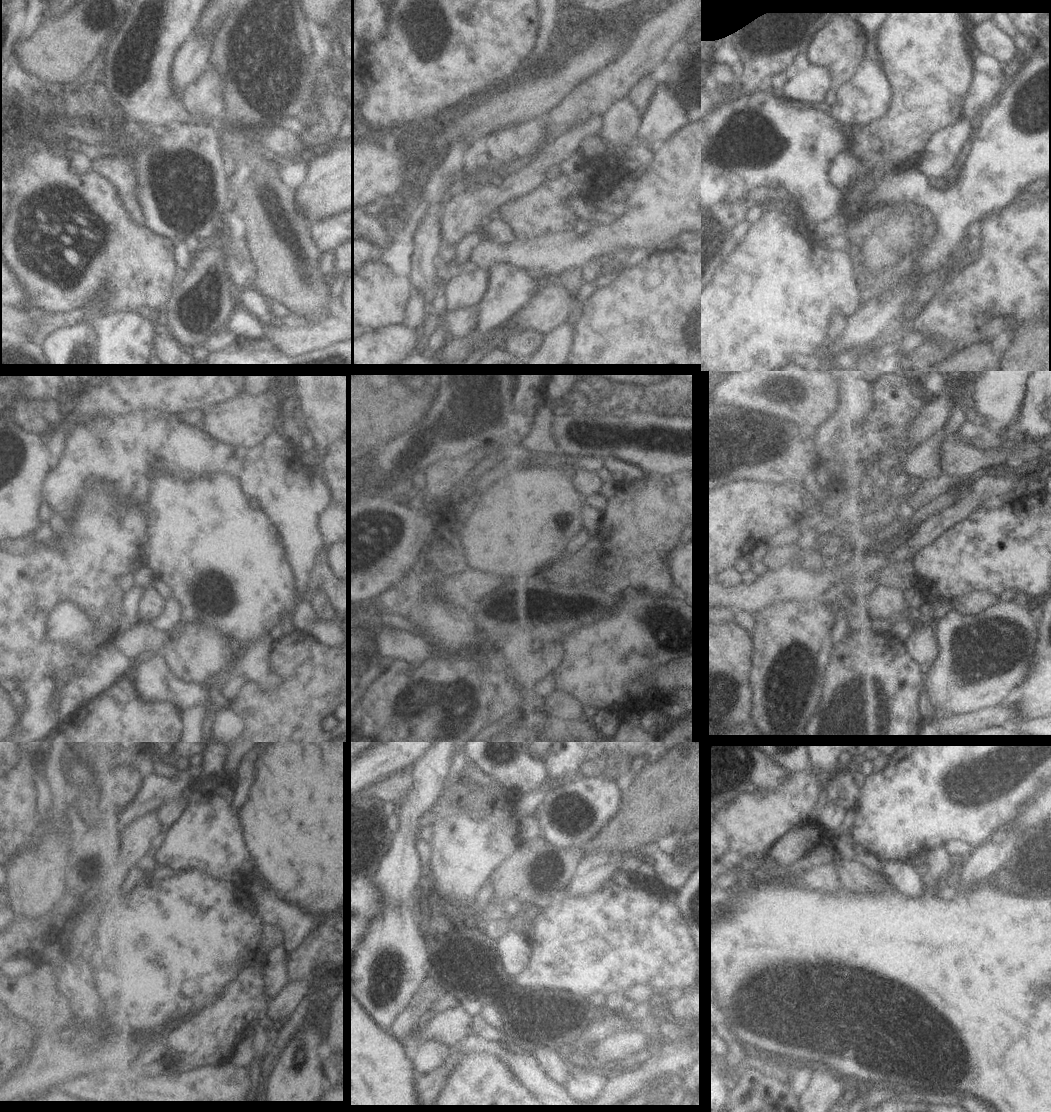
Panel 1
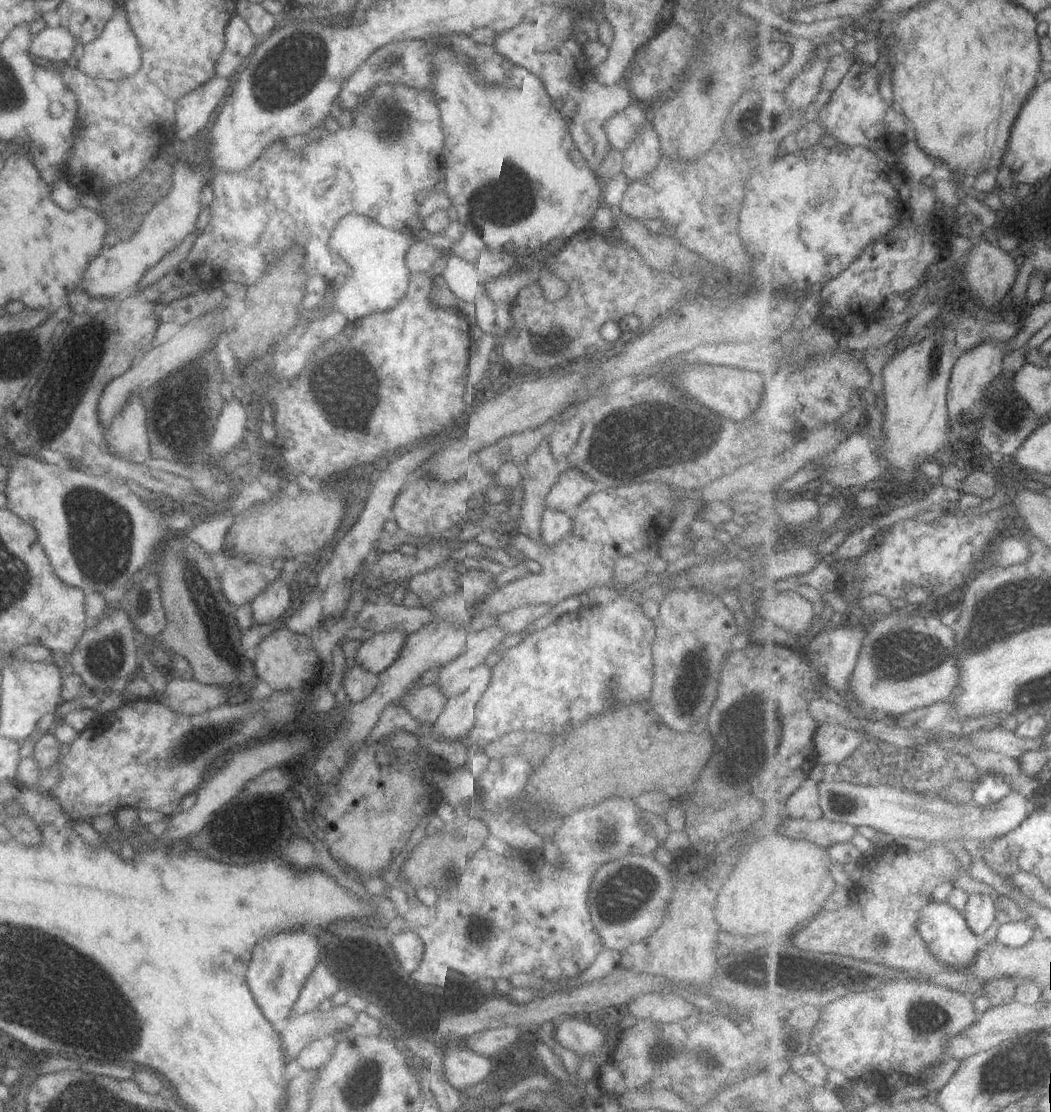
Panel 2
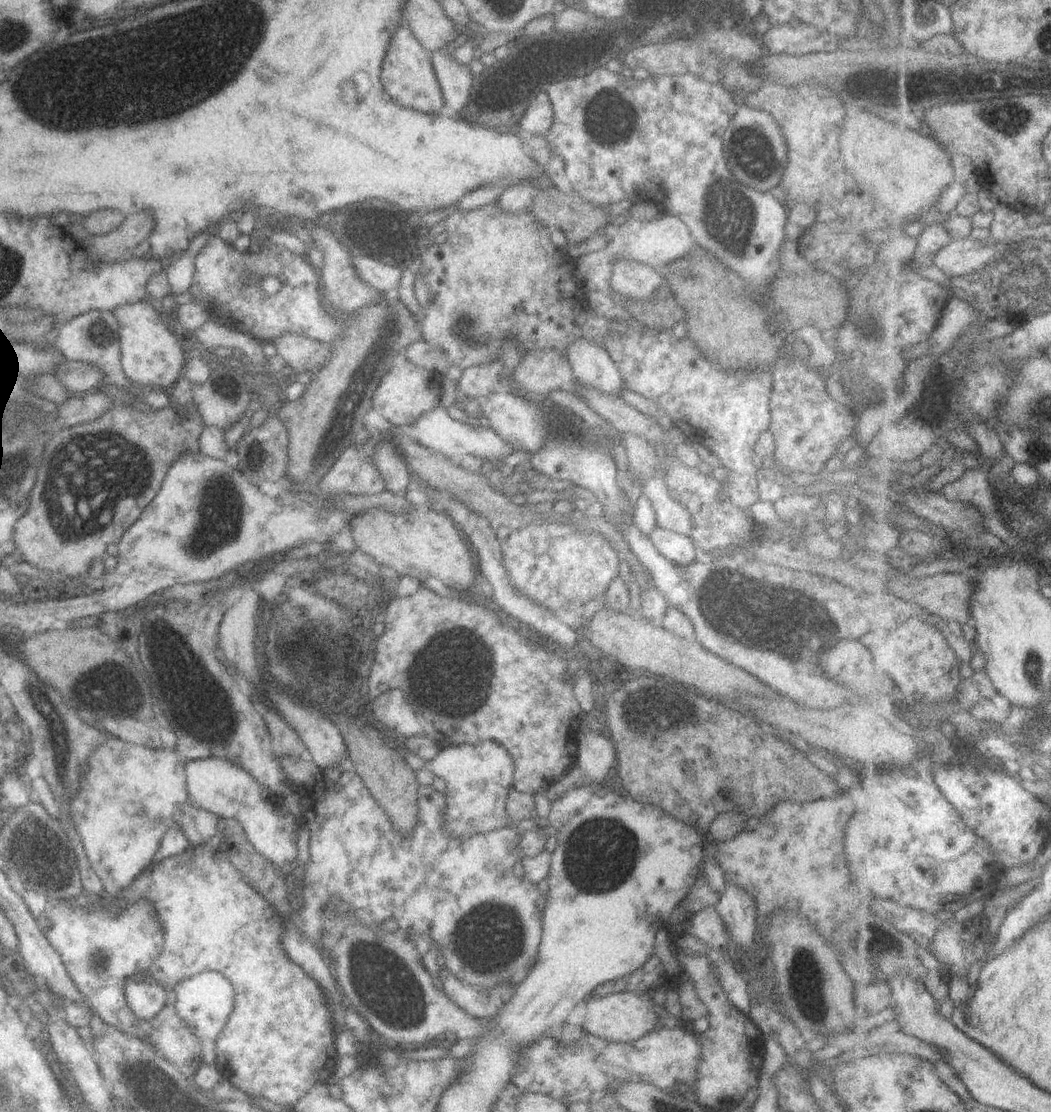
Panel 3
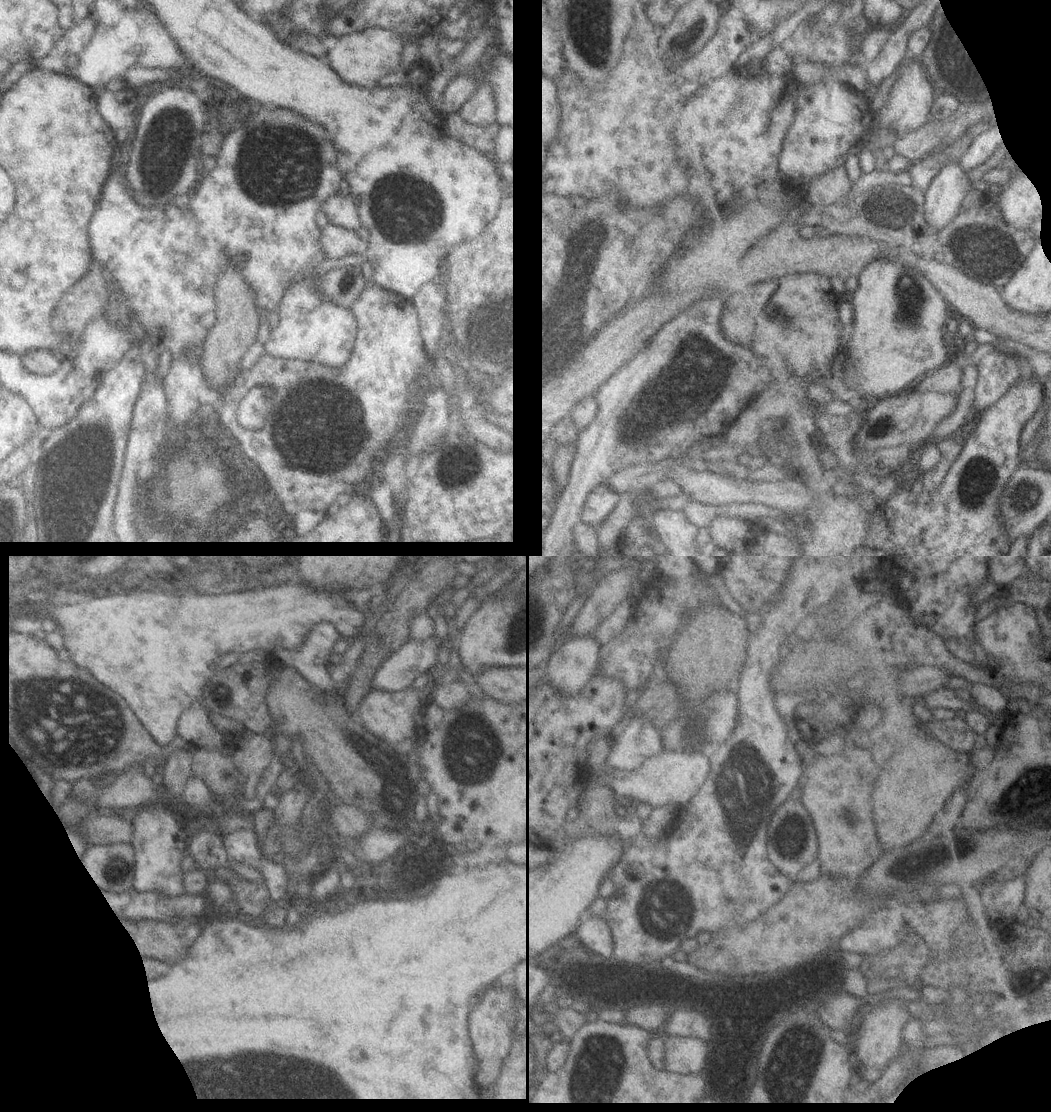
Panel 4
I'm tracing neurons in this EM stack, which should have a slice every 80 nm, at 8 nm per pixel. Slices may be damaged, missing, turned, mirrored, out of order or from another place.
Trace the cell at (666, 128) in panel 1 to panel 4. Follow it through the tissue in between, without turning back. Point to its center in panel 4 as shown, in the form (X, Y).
(600, 501)

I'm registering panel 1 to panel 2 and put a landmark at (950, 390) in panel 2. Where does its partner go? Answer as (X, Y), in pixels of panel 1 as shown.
(1029, 379)

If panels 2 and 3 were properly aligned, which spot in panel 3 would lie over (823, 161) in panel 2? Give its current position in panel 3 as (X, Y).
(923, 897)

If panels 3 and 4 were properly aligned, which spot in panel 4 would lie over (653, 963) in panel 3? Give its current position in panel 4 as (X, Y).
(423, 90)

